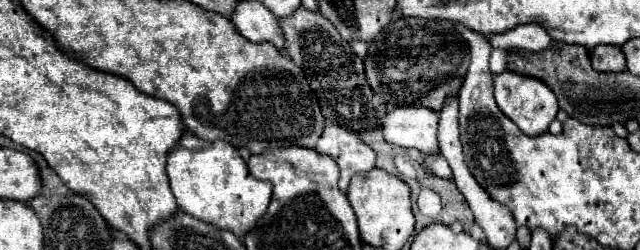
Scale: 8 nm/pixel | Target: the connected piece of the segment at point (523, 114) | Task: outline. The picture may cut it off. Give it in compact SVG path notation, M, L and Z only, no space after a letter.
M510 71L494 75L494 99L500 107L500 111L508 119L512 119L524 135L530 135L530 137L538 137L538 135L546 133L550 123L556 119L558 109L560 109L558 99L548 89L546 83L542 83L534 77L526 77L526 75L510 73Z

